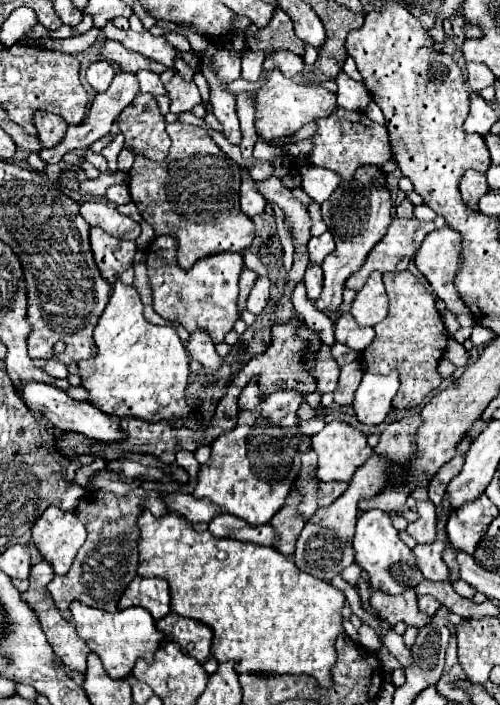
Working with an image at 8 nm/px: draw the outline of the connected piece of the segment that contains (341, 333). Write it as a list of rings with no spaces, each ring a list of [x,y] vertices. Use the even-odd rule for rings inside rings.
[[[343,312],[335,322],[335,340],[353,350],[365,350],[373,342],[373,338],[373,328],[359,326],[353,316],[349,316],[349,312]]]

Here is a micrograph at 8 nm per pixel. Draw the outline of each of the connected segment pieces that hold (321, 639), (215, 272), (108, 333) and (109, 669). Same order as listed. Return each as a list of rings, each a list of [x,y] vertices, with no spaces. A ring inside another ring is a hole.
[[[145,510],[139,516],[139,530],[141,530],[141,538],[139,538],[139,568],[137,574],[149,574],[149,576],[159,576],[163,580],[169,582],[171,586],[171,610],[177,612],[179,616],[189,616],[193,620],[199,620],[203,624],[207,624],[213,630],[213,646],[211,646],[211,654],[217,658],[217,662],[227,662],[233,660],[235,668],[239,674],[249,672],[249,674],[307,674],[313,676],[321,688],[329,688],[333,684],[331,680],[331,668],[337,660],[335,654],[335,640],[337,636],[343,632],[343,604],[345,604],[345,594],[341,590],[337,590],[335,586],[331,586],[329,582],[317,580],[305,572],[301,572],[293,560],[289,560],[287,556],[283,556],[281,552],[273,550],[273,548],[265,548],[265,546],[253,546],[253,544],[245,544],[239,540],[231,540],[231,538],[215,538],[211,532],[197,532],[191,528],[191,524],[169,512],[161,518],[155,518],[149,510]]]
[[[155,236],[147,248],[147,274],[153,290],[153,308],[165,320],[177,318],[189,332],[205,330],[217,344],[233,328],[239,318],[237,294],[239,294],[239,274],[243,270],[243,256],[237,252],[221,252],[205,256],[193,264],[193,268],[183,270],[177,264],[177,238]]]
[[[121,280],[113,284],[111,300],[105,308],[105,312],[99,318],[99,324],[95,326],[95,344],[97,354],[91,360],[85,360],[79,364],[83,388],[89,390],[91,404],[99,410],[115,416],[135,416],[145,418],[151,422],[157,420],[175,420],[189,414],[189,406],[185,400],[185,388],[189,378],[189,354],[183,346],[181,338],[177,336],[173,326],[155,326],[143,316],[143,304],[141,296],[135,286],[125,286]]]
[[[71,602],[71,614],[77,634],[101,658],[103,668],[111,678],[127,678],[137,658],[145,658],[147,662],[153,662],[153,656],[163,642],[163,634],[157,630],[153,616],[139,606],[117,610],[111,614],[93,606],[85,606],[83,602]]]

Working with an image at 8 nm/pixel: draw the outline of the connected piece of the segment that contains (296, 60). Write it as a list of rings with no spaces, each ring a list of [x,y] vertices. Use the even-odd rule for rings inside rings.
[[[281,50],[281,52],[273,52],[273,54],[267,54],[265,58],[265,64],[263,68],[265,70],[275,70],[279,68],[287,78],[295,78],[301,74],[303,70],[303,58],[293,54],[293,52],[287,52],[287,50]]]

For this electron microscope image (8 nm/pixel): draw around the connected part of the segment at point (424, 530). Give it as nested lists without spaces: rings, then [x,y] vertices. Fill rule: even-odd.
[[[417,500],[417,520],[407,526],[407,532],[417,540],[417,542],[433,542],[435,540],[435,522],[437,522],[437,512],[433,502],[429,500]]]

